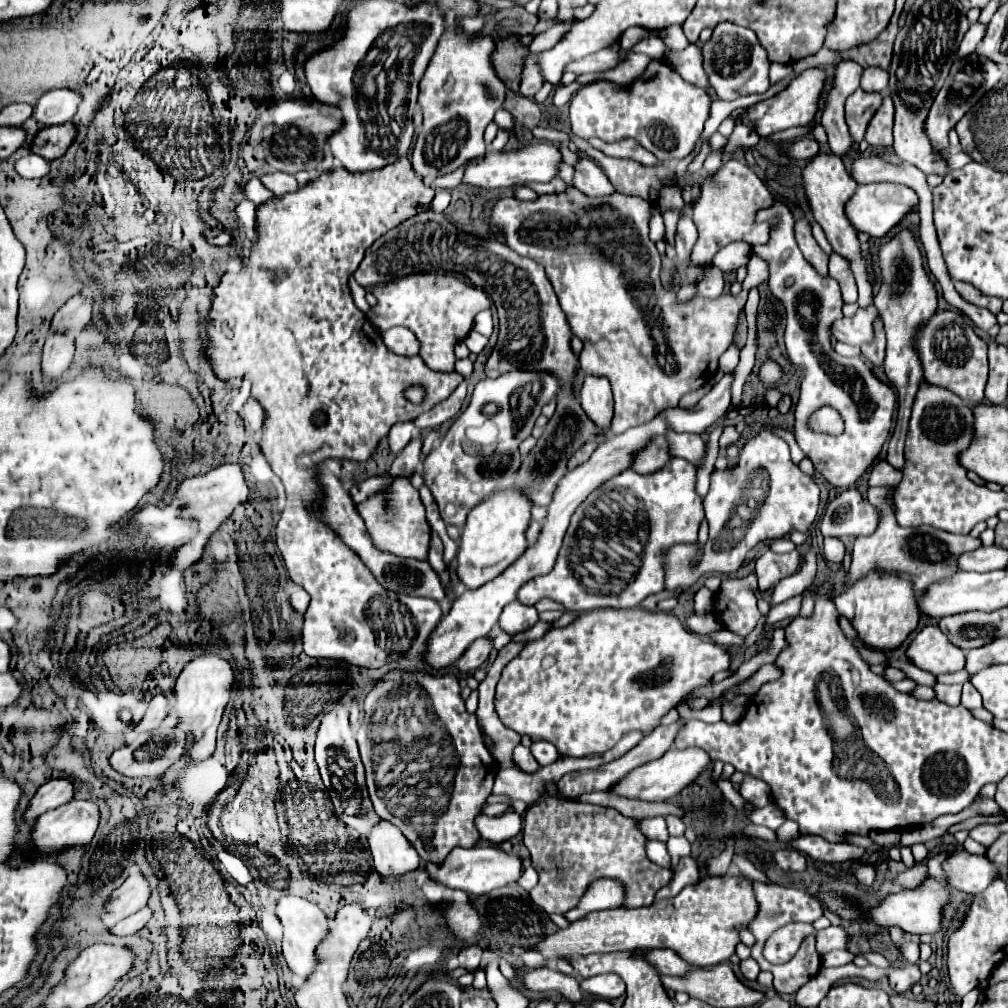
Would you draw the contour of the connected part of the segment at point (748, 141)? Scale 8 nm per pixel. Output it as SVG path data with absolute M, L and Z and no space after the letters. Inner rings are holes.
M738 122L734 132L730 134L726 146L720 152L722 154L734 154L734 152L740 152L744 148L754 148L758 142L760 142L760 136L756 132L752 132L750 126L744 126L742 122Z

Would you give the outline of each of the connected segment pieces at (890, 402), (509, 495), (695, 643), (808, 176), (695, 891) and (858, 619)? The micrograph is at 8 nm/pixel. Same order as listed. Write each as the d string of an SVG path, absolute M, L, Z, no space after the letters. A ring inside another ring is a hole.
M774 196L770 208L758 210L756 222L768 218L780 218L778 228L772 230L770 244L752 246L752 254L758 254L768 262L768 288L776 300L786 308L786 350L794 364L804 368L800 384L800 398L796 404L794 436L802 452L812 460L814 468L836 488L850 488L878 458L892 426L892 412L896 404L894 390L878 380L864 360L842 358L832 350L828 326L842 318L840 286L832 276L820 276L802 258L794 240L794 216L788 204ZM820 406L832 406L844 418L844 436L820 436L812 432L806 422L808 416Z
M514 488L496 492L482 504L474 506L466 518L466 526L462 530L462 540L458 548L458 578L470 588L476 590L484 586L488 580L496 578L504 572L510 562L514 562L526 550L526 528L530 522L532 504Z
M642 608L597 609L580 614L564 628L550 628L540 640L526 642L522 652L502 670L494 704L508 728L528 734L532 740L550 740L562 756L604 754L630 730L648 734L686 692L710 682L716 672L728 670L728 666L726 650L688 632L672 614Z
M816 154L812 160L808 160L808 164L802 168L802 182L804 182L806 200L814 214L814 220L822 226L834 252L838 252L840 256L844 256L850 262L850 268L856 276L858 290L860 290L858 304L868 306L872 302L872 284L868 280L868 266L866 266L864 258L860 256L860 242L856 238L856 230L852 230L852 226L844 218L844 202L854 194L858 184L850 178L842 158L836 154Z
M710 876L686 886L678 896L668 900L656 900L642 908L616 908L586 914L582 920L572 922L566 930L558 930L538 944L544 958L572 954L600 954L638 948L672 948L684 962L698 968L716 966L726 962L736 944L738 932L748 926L756 916L756 898L746 876Z
M868 574L856 586L844 590L842 594L834 596L832 602L836 610L850 620L854 630L858 632L858 638L870 646L876 652L888 652L902 646L902 642L908 638L908 634L918 626L918 606L916 606L918 594L912 590L912 584L898 578L898 576L886 576L886 574Z

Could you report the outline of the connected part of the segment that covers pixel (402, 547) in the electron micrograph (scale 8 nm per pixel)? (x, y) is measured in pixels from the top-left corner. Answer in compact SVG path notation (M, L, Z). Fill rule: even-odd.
M394 476L388 486L378 490L376 494L368 496L364 502L356 504L358 514L366 522L366 528L378 546L386 548L392 554L400 556L412 556L424 560L428 558L429 543L431 539L431 528L426 520L426 510L422 504L418 490L412 488L408 478ZM388 518L388 520L384 520Z

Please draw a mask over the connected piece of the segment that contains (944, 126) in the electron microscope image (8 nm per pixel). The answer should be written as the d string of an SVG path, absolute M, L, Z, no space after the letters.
M970 54L968 58L962 58L962 60L958 60L958 62L952 64L948 78L946 78L944 86L940 88L938 96L934 98L934 102L930 106L930 112L928 112L928 118L924 120L924 134L930 140L932 150L938 156L944 158L948 154L948 148L950 148L950 144L948 144L948 132L982 98L982 94L986 94L988 90L994 88L994 84L1000 78L1002 78L1002 70L994 62L988 62L986 58L980 58L976 54Z

